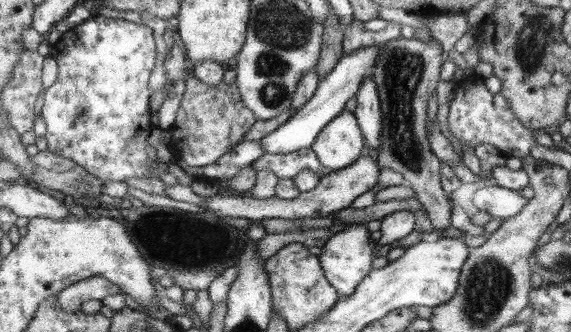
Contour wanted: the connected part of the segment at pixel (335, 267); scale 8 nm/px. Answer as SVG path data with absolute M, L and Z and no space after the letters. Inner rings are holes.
M363 224L348 225L342 231L333 234L321 250L319 260L322 262L324 276L341 295L355 294L359 284L372 270L374 252L368 242L368 230Z

